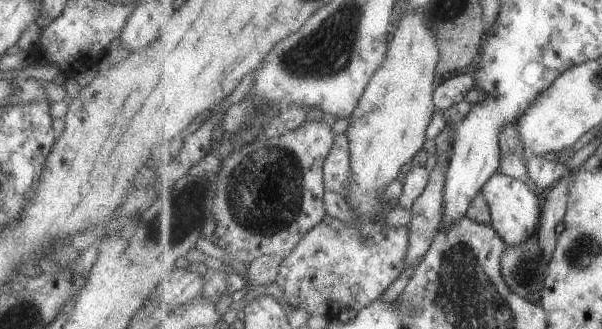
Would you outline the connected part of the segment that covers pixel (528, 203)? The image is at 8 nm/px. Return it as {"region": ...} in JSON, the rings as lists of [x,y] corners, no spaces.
{"region":[[[496,172],[483,186],[482,194],[487,198],[491,206],[491,215],[494,228],[502,236],[507,246],[518,246],[524,244],[528,238],[532,238],[539,230],[542,208],[538,202],[537,194],[526,184],[526,180],[512,178],[504,172]]]}

